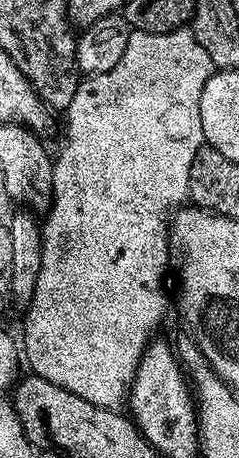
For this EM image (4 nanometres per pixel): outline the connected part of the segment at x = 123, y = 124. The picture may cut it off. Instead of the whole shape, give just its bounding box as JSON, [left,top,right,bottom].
[23,27,215,409]

